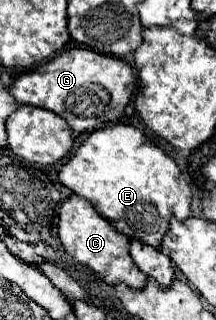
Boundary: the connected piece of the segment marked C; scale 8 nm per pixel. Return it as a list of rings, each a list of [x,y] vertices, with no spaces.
[[[72,194],[64,204],[62,204],[62,210],[60,210],[60,224],[58,224],[58,236],[62,240],[62,246],[64,250],[76,258],[78,262],[82,262],[84,266],[92,268],[96,274],[100,274],[100,278],[106,282],[106,284],[118,284],[118,282],[124,282],[128,284],[130,288],[144,288],[148,278],[144,272],[138,270],[138,266],[132,262],[132,256],[128,254],[130,250],[130,240],[120,234],[118,230],[112,228],[112,224],[102,218],[94,208],[92,204],[86,200],[86,198],[80,198],[76,194]]]

